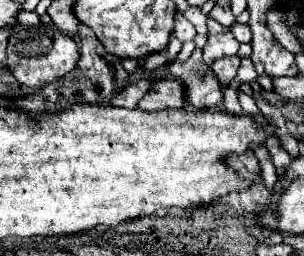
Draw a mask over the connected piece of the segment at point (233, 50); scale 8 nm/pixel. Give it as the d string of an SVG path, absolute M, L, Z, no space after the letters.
M226 33L226 35L208 35L208 43L202 49L204 61L206 61L206 65L212 65L218 57L236 55L238 47L240 47L240 43L234 39L232 33Z

